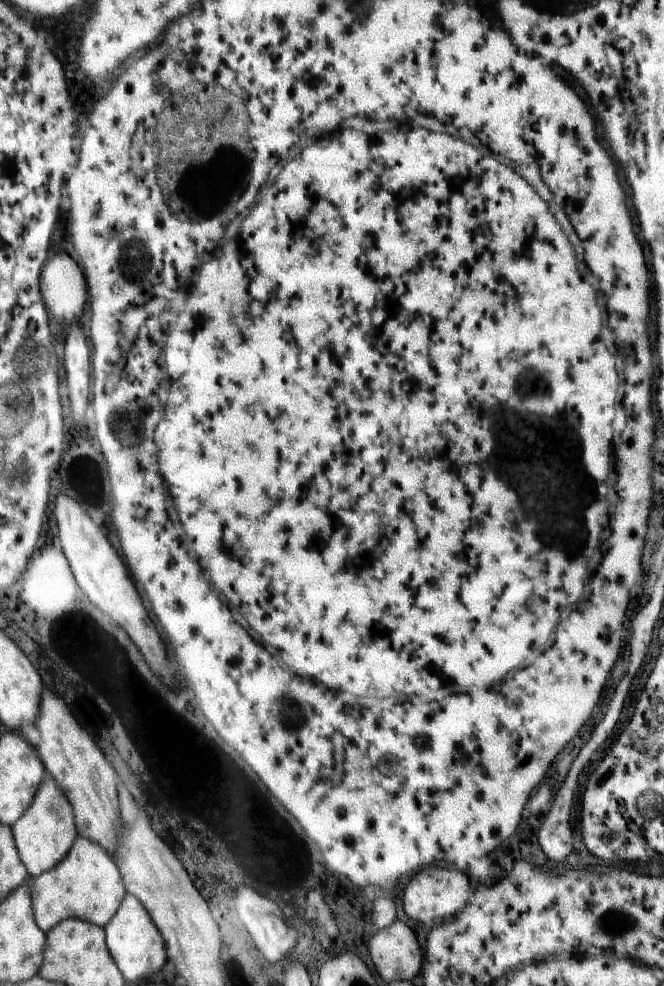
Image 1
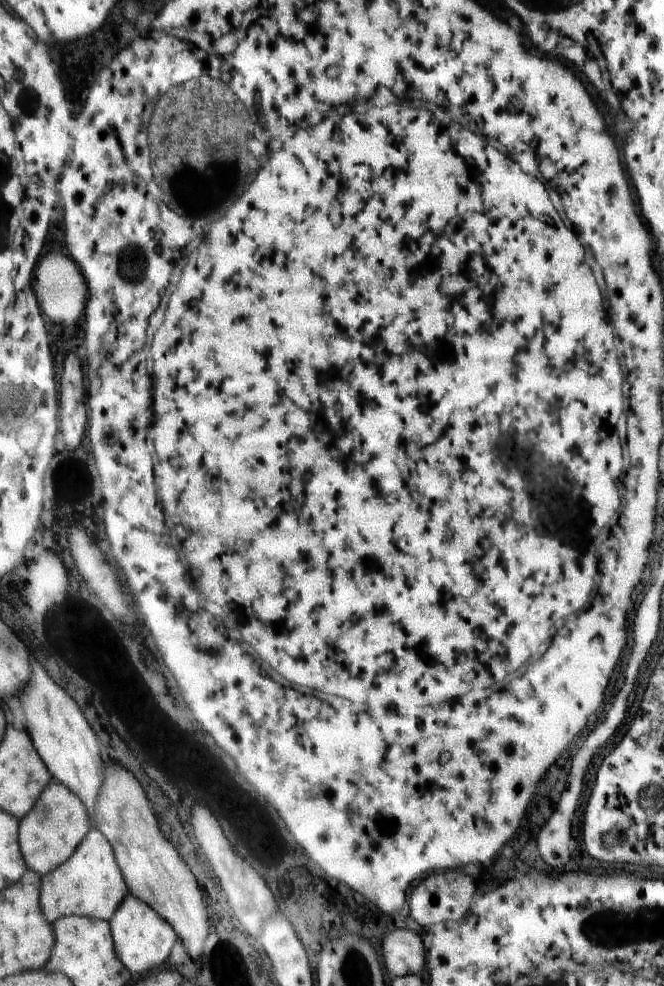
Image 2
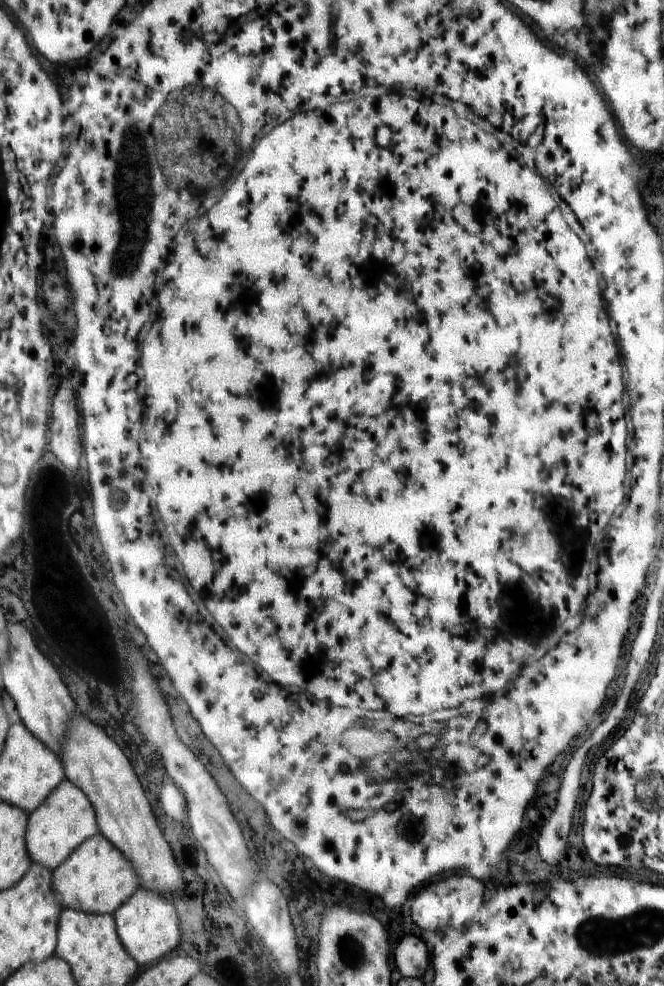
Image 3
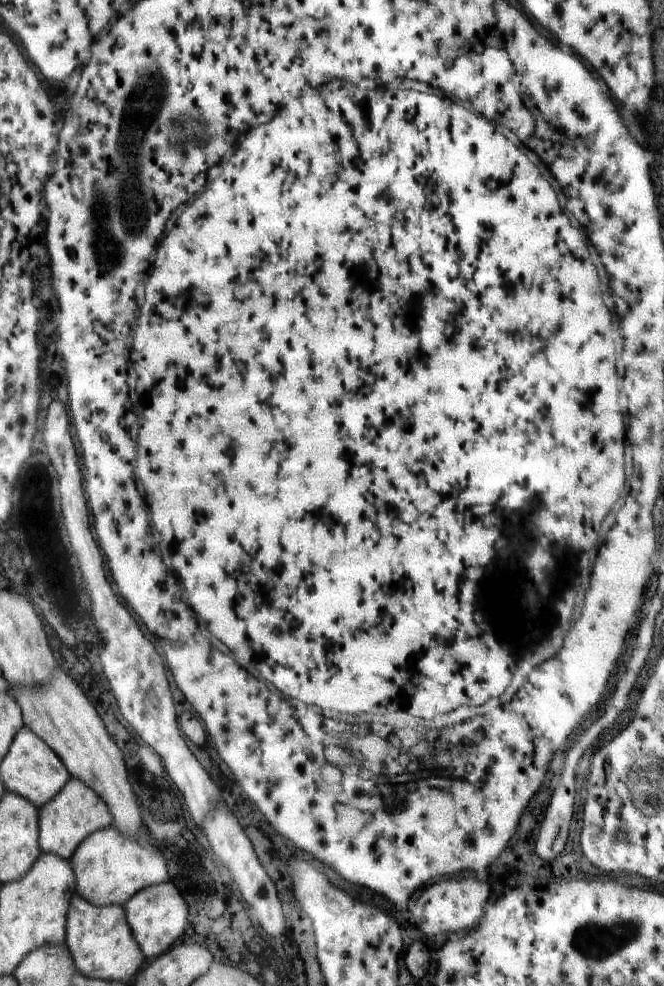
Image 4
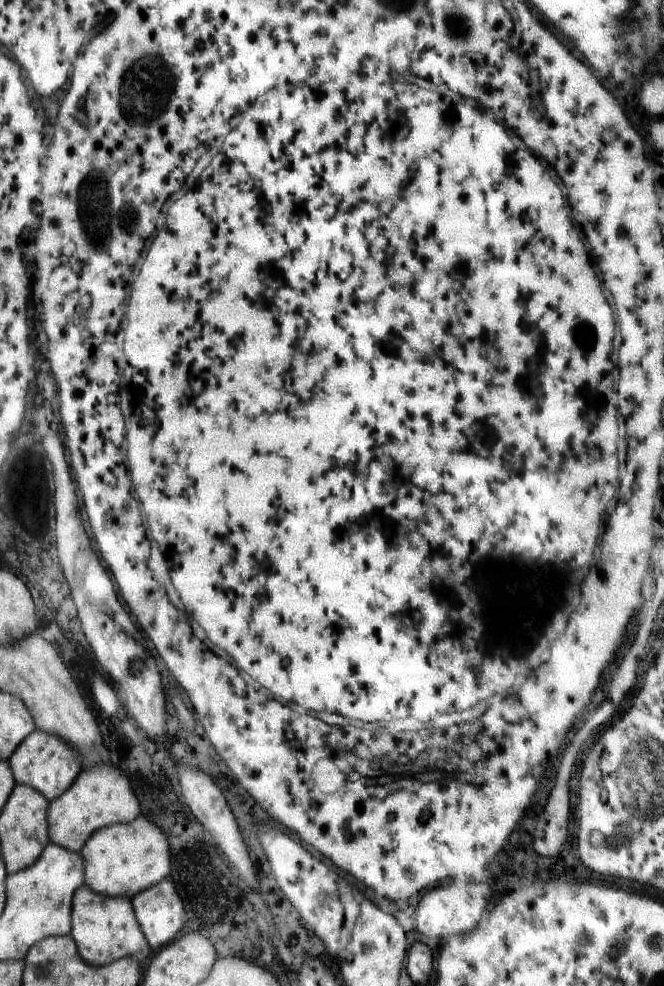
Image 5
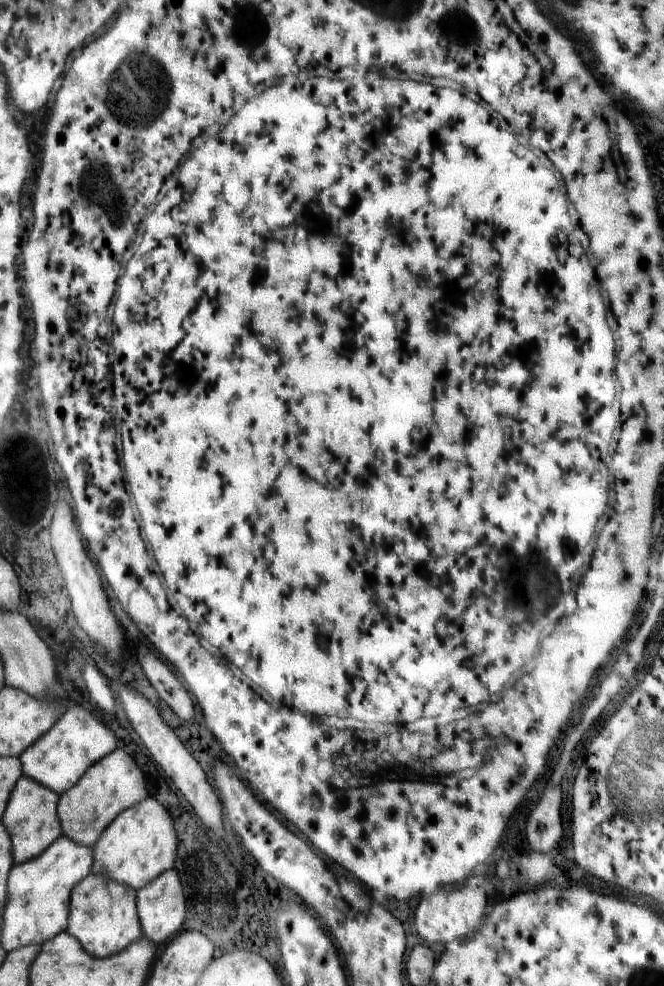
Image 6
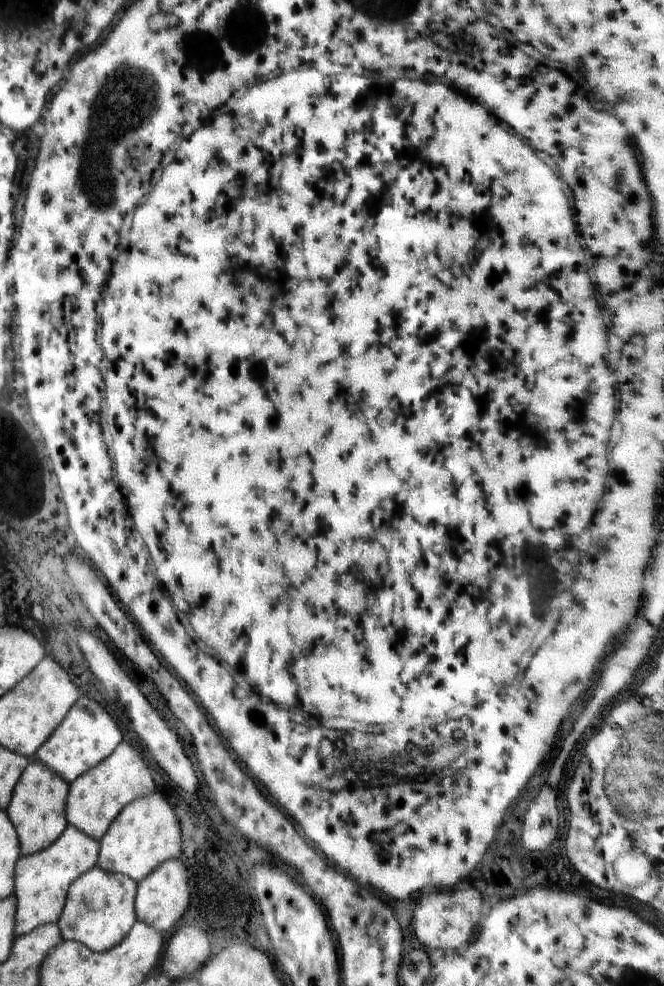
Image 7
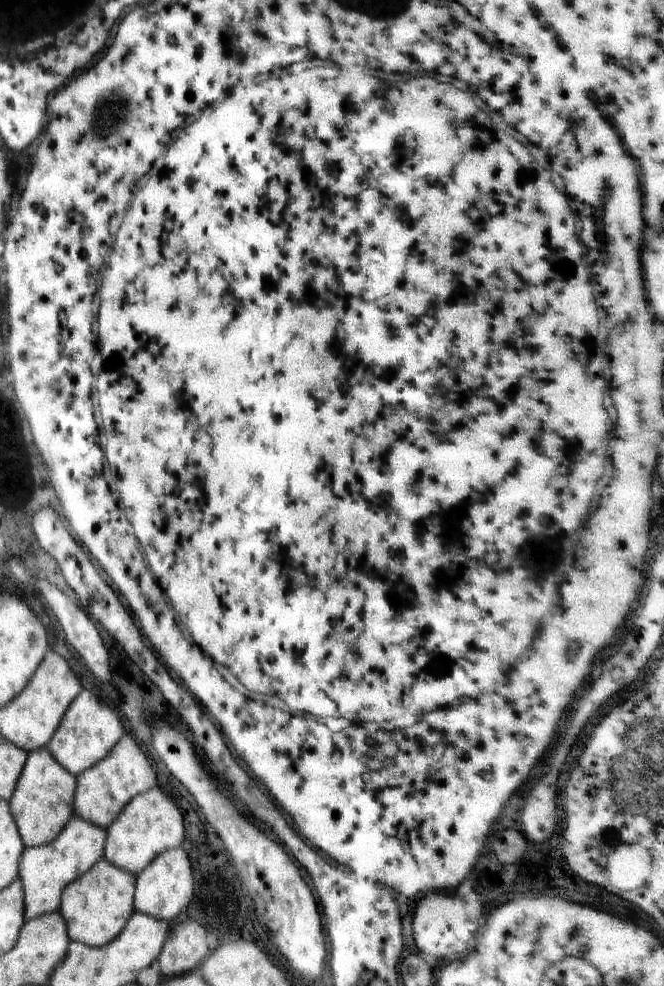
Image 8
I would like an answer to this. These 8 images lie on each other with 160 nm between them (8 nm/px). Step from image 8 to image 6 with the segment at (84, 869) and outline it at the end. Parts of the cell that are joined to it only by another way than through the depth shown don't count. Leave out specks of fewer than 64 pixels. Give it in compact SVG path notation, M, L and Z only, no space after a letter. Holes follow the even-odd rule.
M60 836L40 857L14 866L8 878L8 904L1 912L4 918L1 942L6 952L41 945L65 932L72 889L92 872L94 857L93 847Z

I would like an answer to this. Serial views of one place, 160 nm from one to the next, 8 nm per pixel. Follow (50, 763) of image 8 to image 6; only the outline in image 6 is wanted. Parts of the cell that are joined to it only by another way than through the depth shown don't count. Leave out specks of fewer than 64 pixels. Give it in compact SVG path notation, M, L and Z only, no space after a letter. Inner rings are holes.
M29 776L16 782L18 790L14 790L14 798L9 798L10 810L6 811L6 818L2 818L4 826L9 831L12 843L12 856L15 865L32 861L40 857L58 837L62 836L60 815L57 806L60 795Z

